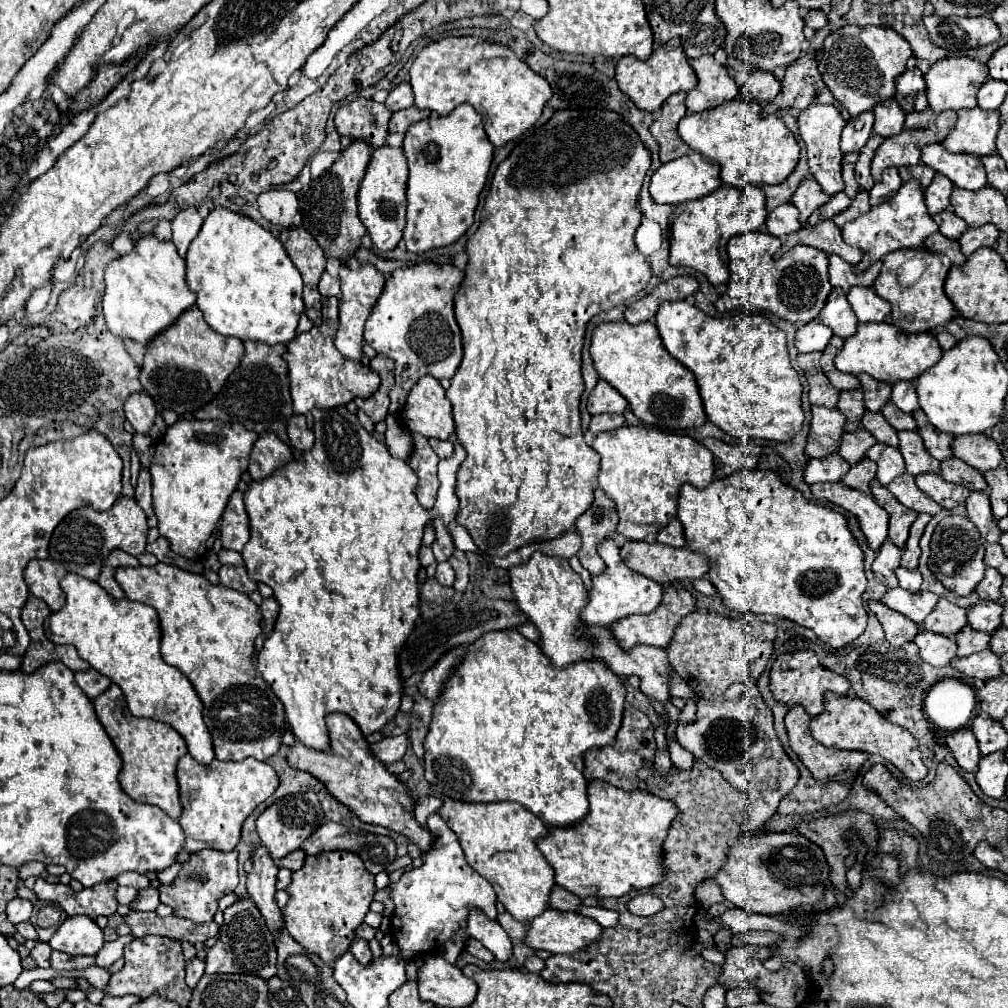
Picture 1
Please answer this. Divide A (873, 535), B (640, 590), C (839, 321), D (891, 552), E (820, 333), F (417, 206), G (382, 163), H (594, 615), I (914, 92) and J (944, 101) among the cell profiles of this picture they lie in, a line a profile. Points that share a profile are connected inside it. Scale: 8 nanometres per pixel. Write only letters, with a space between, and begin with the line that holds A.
A
B H
C
D
E
F
G
I
J

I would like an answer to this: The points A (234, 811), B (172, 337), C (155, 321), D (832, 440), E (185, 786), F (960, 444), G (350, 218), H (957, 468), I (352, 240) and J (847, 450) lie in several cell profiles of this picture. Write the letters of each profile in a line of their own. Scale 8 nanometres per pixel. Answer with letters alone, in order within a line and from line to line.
A E
B
C
D
F
G I
H
J

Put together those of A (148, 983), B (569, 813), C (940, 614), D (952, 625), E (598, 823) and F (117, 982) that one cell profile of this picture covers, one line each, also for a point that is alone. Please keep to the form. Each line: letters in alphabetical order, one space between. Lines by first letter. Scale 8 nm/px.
A F
B
C D
E

